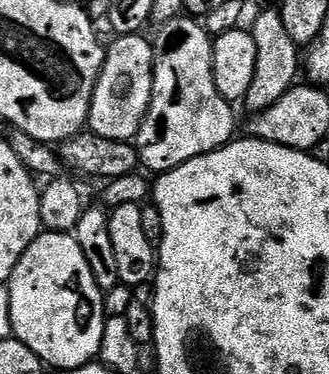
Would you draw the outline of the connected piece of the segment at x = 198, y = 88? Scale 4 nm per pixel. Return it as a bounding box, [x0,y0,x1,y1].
[136,16,235,172]

